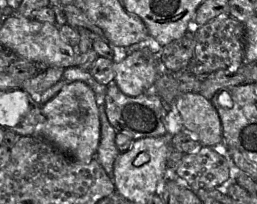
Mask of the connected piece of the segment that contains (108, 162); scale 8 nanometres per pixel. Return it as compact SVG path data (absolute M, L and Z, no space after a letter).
M97 95L96 101L99 107L101 126L100 142L96 152L96 159L108 174L108 176L113 180L114 162L120 154L115 144L115 136L117 131L108 120L104 105L104 95Z

